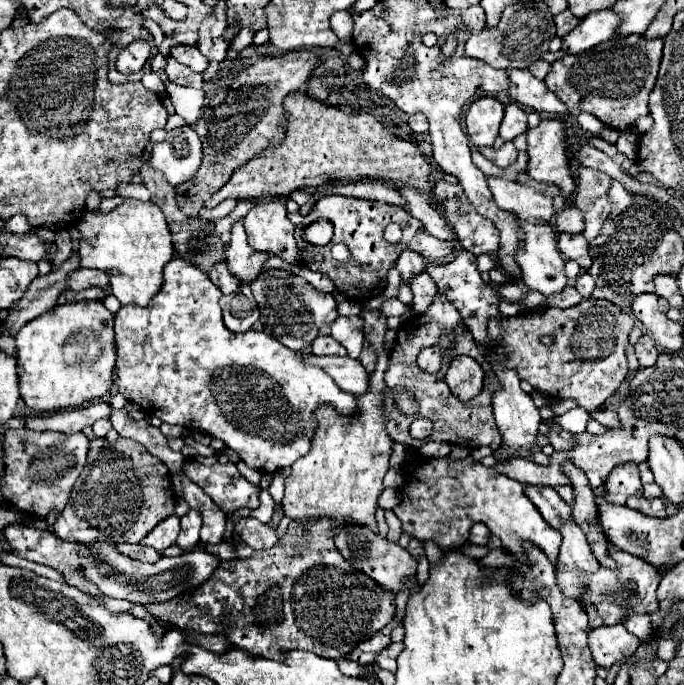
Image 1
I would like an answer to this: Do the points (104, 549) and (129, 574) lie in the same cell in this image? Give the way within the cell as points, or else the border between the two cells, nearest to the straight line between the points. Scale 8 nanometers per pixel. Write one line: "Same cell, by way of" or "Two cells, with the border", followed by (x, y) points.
Same cell, by way of (116, 562)

